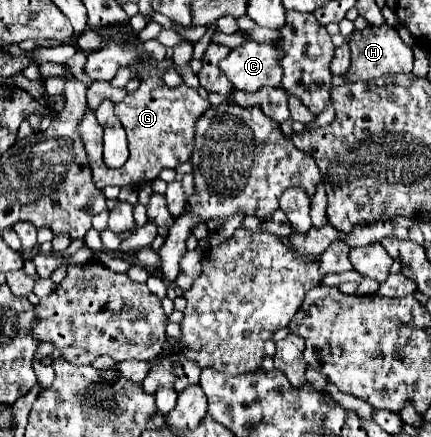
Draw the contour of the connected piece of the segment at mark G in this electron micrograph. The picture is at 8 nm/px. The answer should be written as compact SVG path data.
M144 74L140 87L116 103L116 117L128 133L128 147L134 149L126 165L120 169L108 169L102 159L102 149L86 149L96 187L138 185L140 181L156 179L164 167L176 167L188 161L194 149L194 121L208 109L208 105L208 99L202 99L196 89L184 83L168 87L160 77Z

